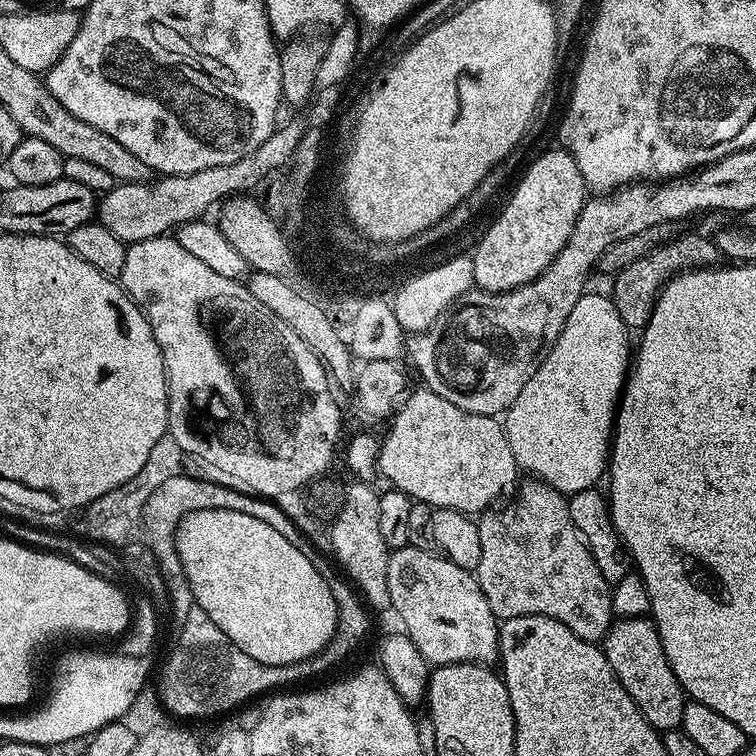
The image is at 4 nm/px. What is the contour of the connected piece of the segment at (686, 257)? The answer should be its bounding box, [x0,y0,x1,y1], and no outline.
[610,230,722,330]

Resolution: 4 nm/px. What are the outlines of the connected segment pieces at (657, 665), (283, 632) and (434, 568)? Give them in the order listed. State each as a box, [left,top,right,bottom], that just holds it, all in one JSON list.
[[602,619,686,734],[174,509,338,662],[386,547,500,666]]

